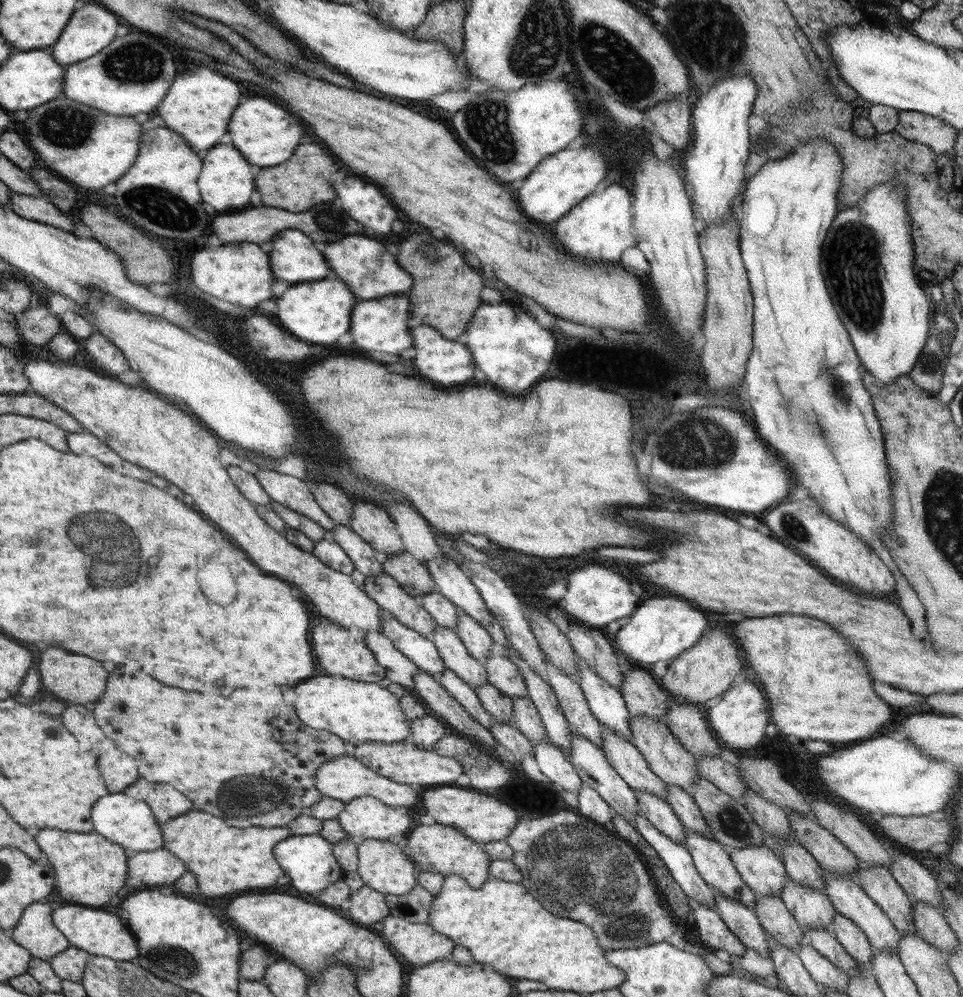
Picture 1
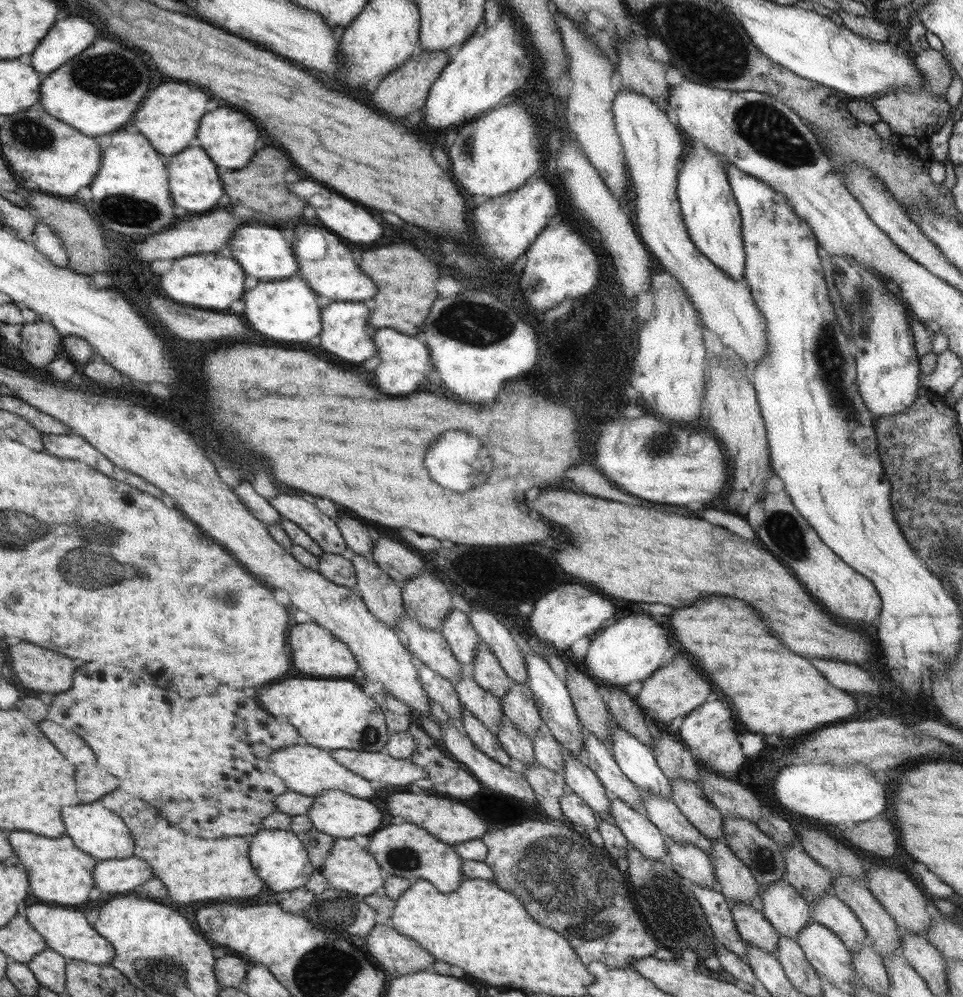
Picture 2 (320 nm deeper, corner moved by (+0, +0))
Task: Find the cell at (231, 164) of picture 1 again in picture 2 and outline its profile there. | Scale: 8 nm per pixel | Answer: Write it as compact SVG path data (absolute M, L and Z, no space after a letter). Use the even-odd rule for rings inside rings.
M199 145L186 147L178 155L167 158L168 180L171 187L171 197L173 203L182 206L187 212L206 213L206 210L212 210L218 206L218 198L224 196L222 184L218 180L220 168L216 168L216 163L208 156L206 149Z

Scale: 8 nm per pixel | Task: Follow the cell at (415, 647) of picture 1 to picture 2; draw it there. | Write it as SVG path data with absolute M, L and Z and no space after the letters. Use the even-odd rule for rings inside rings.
M425 664L420 667L419 672L427 696L444 709L450 720L460 721L463 705L460 703L458 693L455 691L455 685L444 676L436 674Z

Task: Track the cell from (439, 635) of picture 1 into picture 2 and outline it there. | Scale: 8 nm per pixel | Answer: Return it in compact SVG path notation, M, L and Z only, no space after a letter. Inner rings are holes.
M461 676L455 684L455 691L458 693L460 703L480 720L486 729L498 735L500 724L505 718L501 710L500 699L476 684L473 677Z

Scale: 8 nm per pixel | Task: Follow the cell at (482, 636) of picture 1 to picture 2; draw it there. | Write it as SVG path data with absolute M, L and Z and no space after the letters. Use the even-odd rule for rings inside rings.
M477 644L477 653L474 659L473 679L500 700L515 682L504 672L499 660L492 654L487 644Z

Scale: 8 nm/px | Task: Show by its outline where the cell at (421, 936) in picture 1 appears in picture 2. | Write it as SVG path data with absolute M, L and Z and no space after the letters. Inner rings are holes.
M389 923L374 925L364 938L361 950L372 956L376 964L392 977L426 970L436 961L413 938L400 934Z

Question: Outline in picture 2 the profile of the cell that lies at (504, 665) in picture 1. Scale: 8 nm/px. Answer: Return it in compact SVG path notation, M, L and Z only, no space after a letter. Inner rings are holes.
M515 683L500 701L504 717L516 725L528 739L534 739L540 731L542 719L530 687L527 684Z

